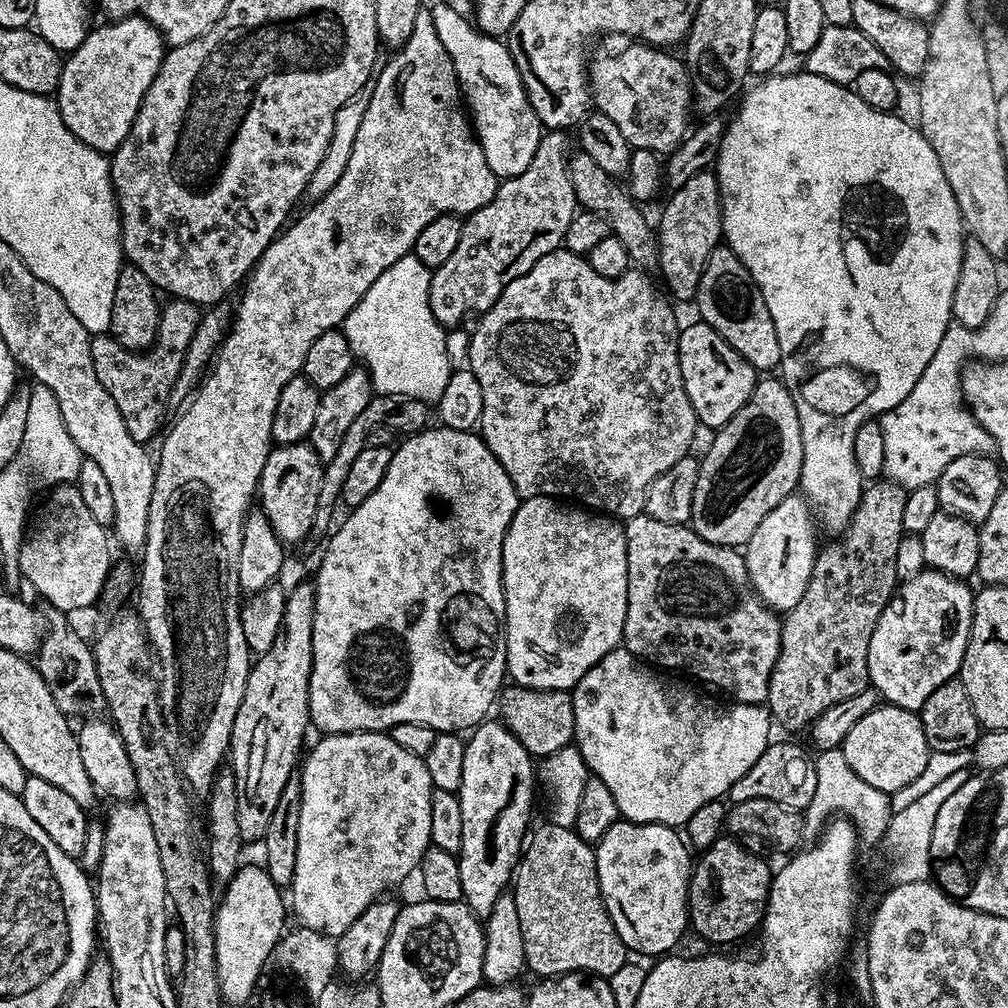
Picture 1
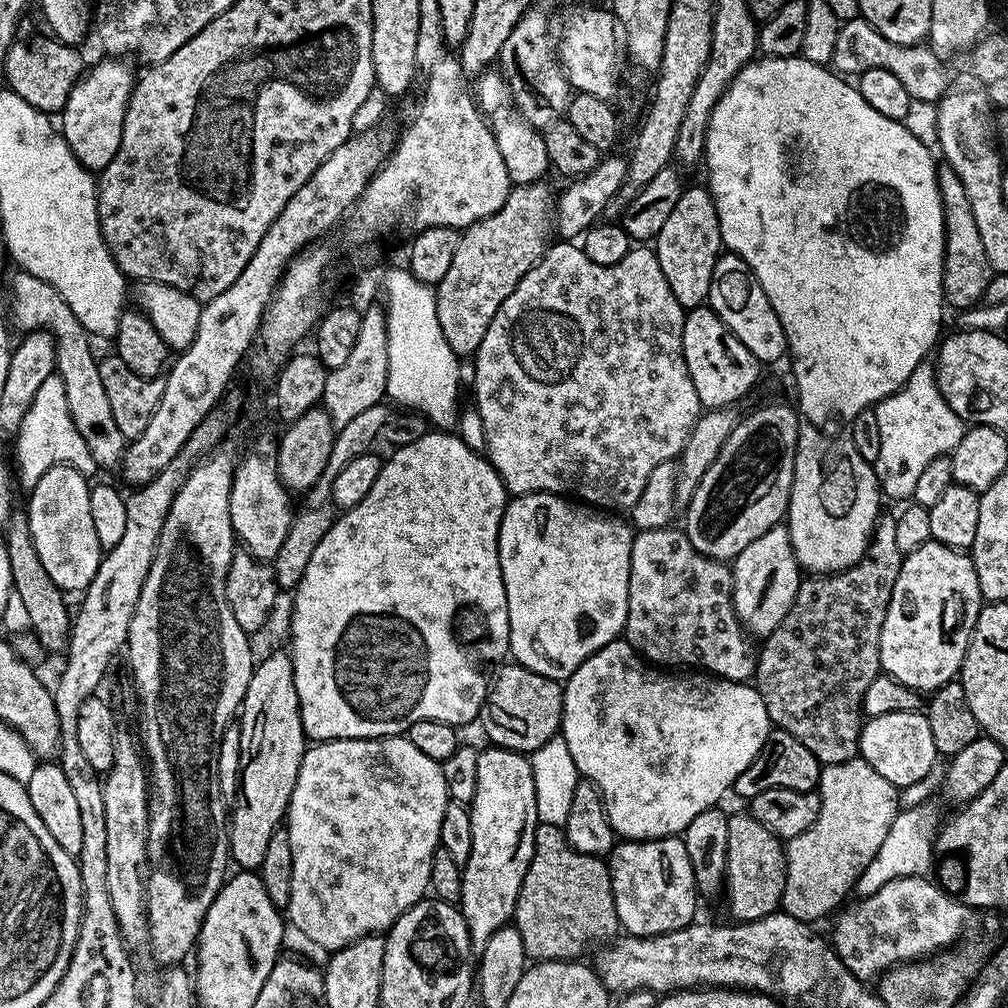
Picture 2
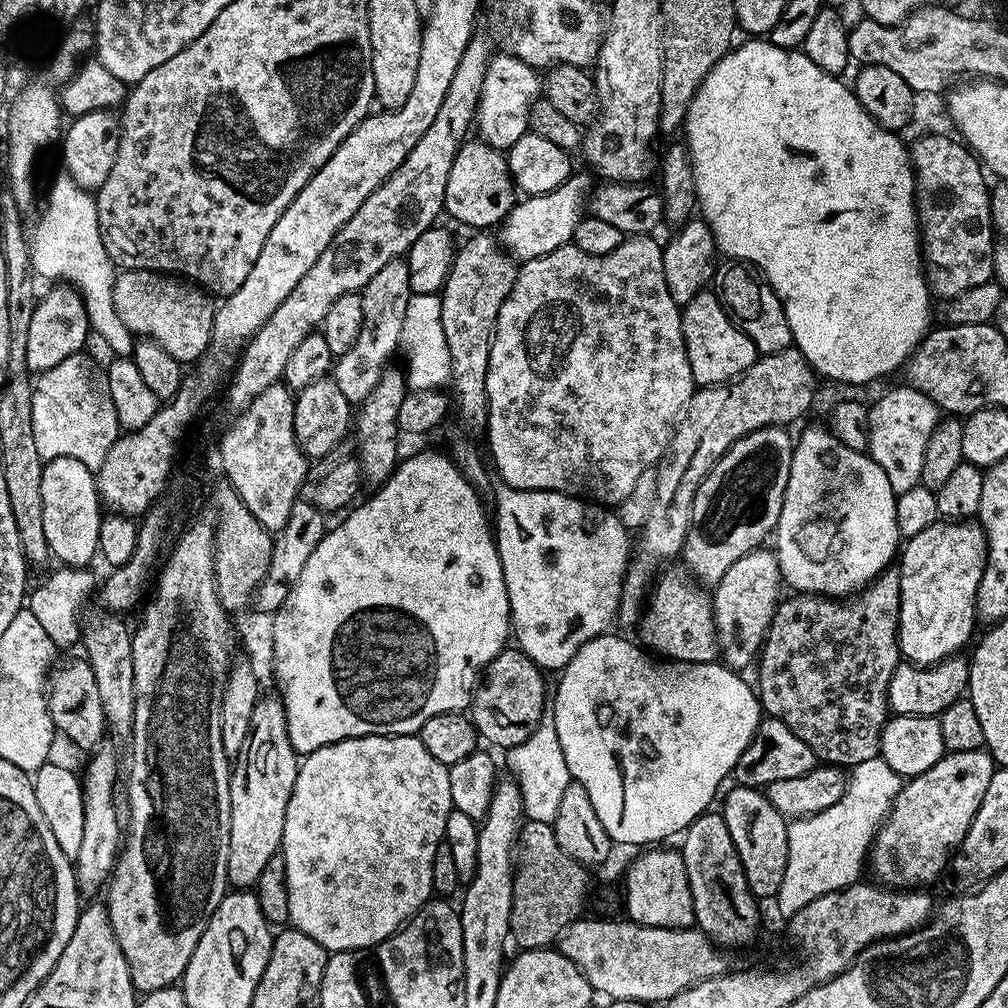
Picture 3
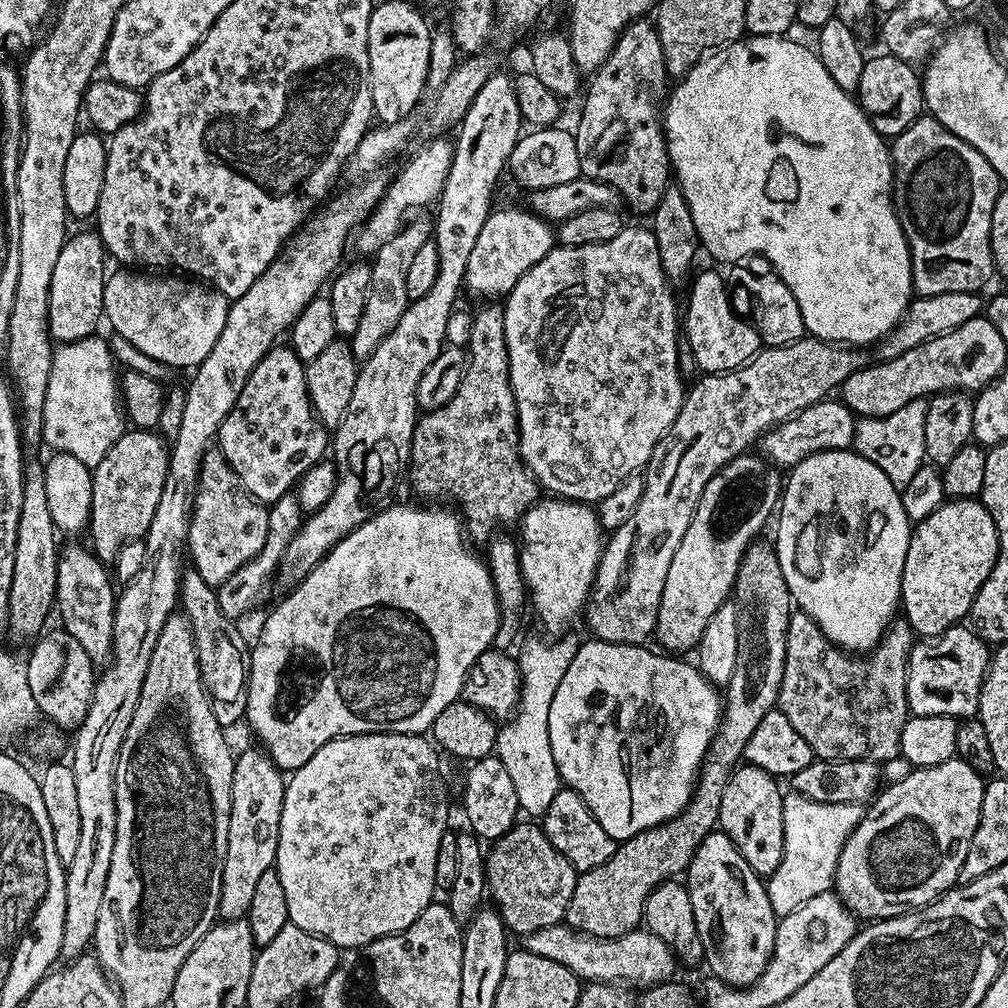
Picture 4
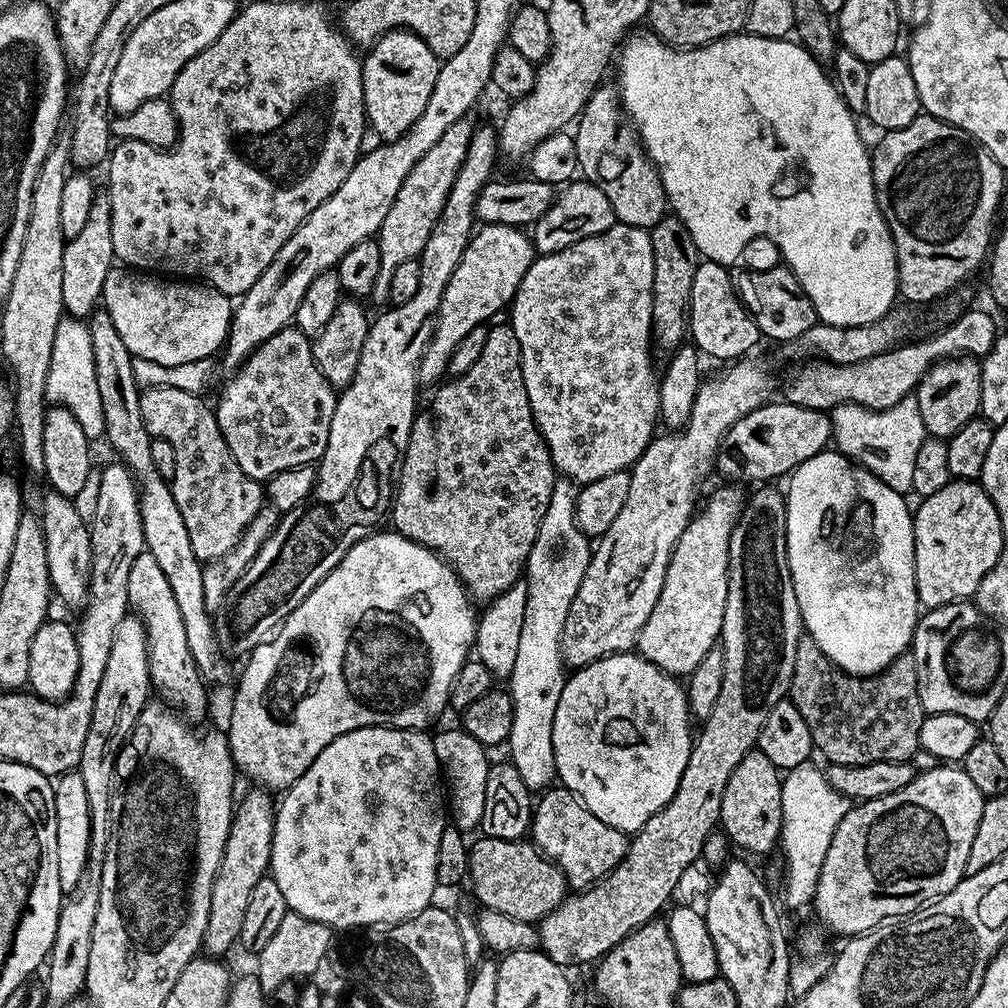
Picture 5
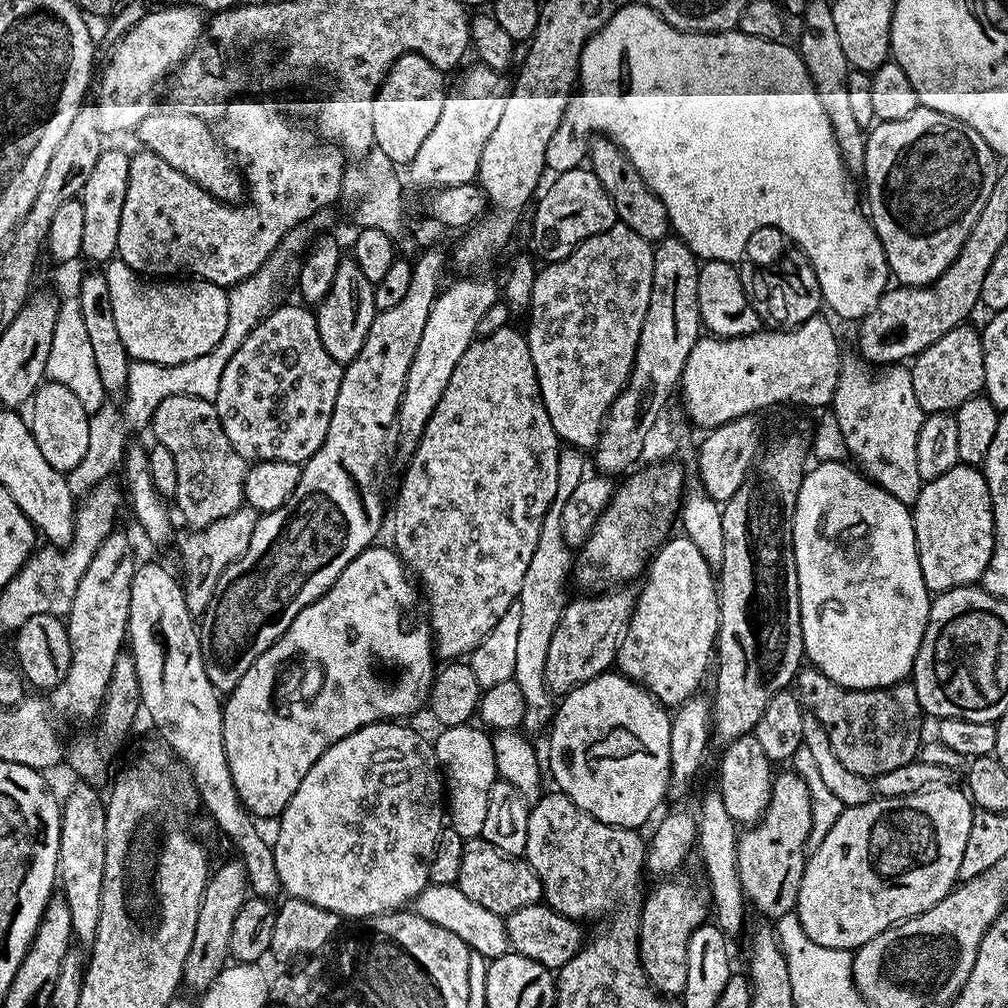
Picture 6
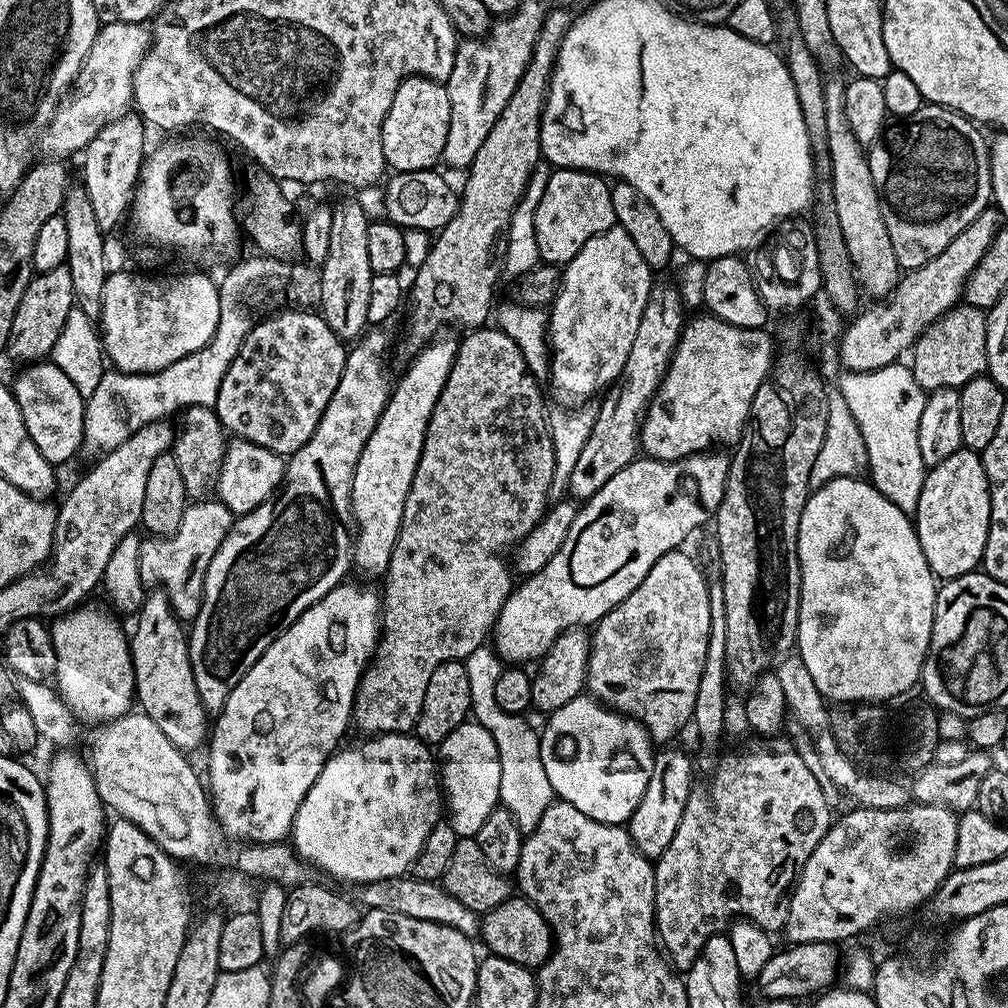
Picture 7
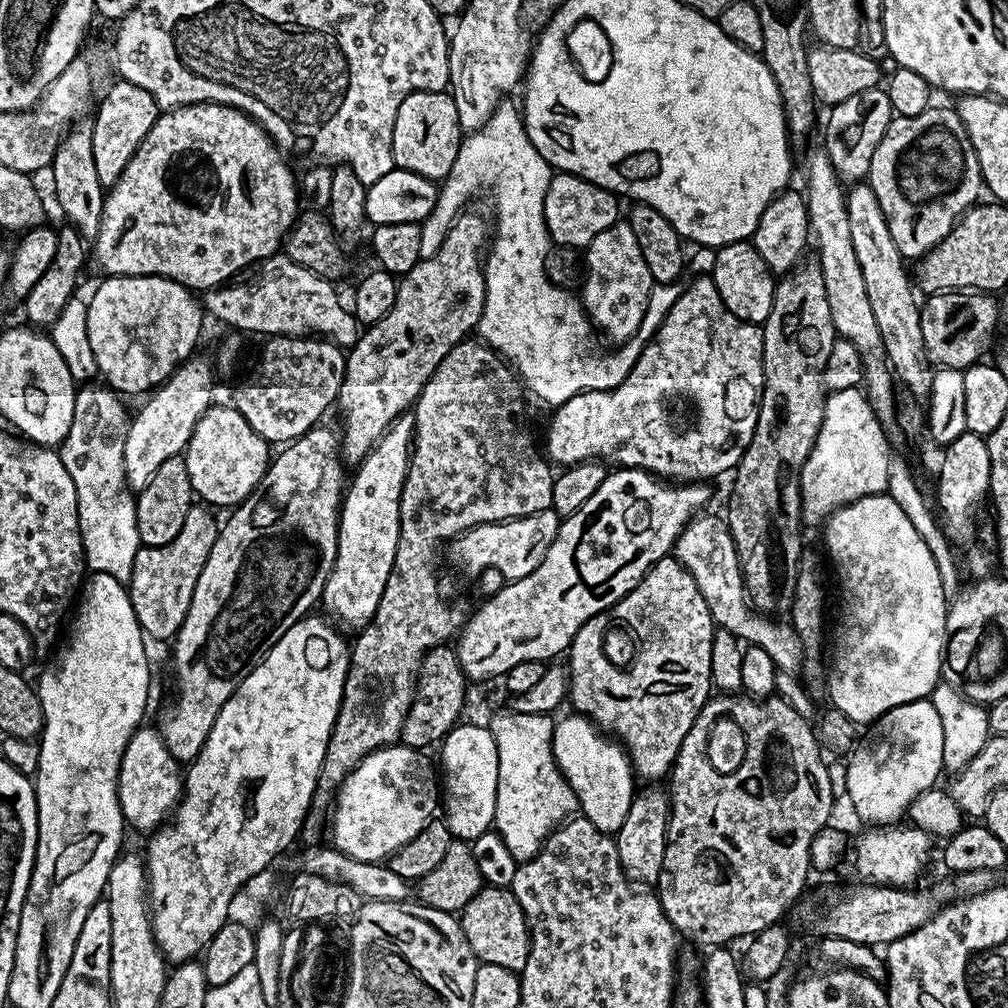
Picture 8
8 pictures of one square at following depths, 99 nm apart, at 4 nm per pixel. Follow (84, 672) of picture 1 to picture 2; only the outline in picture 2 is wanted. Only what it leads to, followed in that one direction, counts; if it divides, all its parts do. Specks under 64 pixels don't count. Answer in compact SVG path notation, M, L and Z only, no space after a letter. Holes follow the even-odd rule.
M20 510L13 511L12 519L9 520L6 525L6 531L8 531L8 533L6 533L6 539L8 541L8 553L10 554L10 572L12 574L12 586L13 586L13 589L18 594L18 598L22 598L22 603L24 603L24 605L26 606L26 611L28 611L28 613L30 614L30 622L32 623L31 631L39 640L43 648L43 651L45 653L48 653L48 654L50 654L50 652L63 653L65 649L67 649L68 647L68 639L72 634L72 621L73 621L73 617L70 615L70 608L68 612L68 604L66 601L64 601L64 600L67 600L65 593L61 592L58 586L54 586L54 582L50 578L50 574L46 574L46 570L42 566L42 558L38 558L38 550L34 546L34 538L32 537L32 528L30 527L30 525L28 525L27 515L25 515L23 511L20 511Z

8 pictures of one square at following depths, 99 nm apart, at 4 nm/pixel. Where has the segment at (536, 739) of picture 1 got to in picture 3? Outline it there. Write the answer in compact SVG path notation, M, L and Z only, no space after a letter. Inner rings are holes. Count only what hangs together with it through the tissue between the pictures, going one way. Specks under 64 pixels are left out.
M508 646L482 670L472 694L470 719L477 733L501 750L526 742L545 719L544 678L542 669L519 647Z

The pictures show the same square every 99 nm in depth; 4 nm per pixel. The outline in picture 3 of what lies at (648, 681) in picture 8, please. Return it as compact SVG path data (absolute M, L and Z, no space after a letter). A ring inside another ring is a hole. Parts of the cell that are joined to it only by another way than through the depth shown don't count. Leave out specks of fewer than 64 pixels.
M769 426L766 428L759 428L750 434L746 434L742 438L738 438L728 447L726 454L722 459L715 464L710 471L708 471L706 478L700 484L698 494L694 498L692 521L688 527L688 536L684 539L682 564L701 585L715 586L715 584L717 584L722 578L722 574L726 574L726 570L730 570L730 566L734 566L734 562L738 562L738 558L742 558L746 554L750 554L756 548L761 547L761 545L765 543L764 539L766 539L767 536L769 539L769 537L775 533L776 523L782 514L782 502L784 501L784 495L786 494L786 482L790 478L790 462L792 461L792 450L794 447L794 436L791 436L788 431L789 429L784 426Z

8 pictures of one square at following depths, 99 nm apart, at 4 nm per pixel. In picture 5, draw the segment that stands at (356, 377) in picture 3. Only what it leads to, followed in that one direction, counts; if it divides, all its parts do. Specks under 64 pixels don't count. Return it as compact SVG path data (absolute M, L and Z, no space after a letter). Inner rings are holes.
M465 118L454 122L426 154L406 174L406 182L402 182L402 190L398 190L398 198L394 198L394 206L390 206L390 214L382 222L378 233L378 243L382 254L382 266L378 270L378 282L374 282L371 299L387 305L390 294L390 278L394 278L394 270L402 266L402 262L415 260L426 246L426 238L430 238L430 230L434 230L434 222L438 222L438 214L442 214L442 206L446 206L446 198L458 178L458 170L466 158L466 150L470 146L470 138L474 131L471 119Z

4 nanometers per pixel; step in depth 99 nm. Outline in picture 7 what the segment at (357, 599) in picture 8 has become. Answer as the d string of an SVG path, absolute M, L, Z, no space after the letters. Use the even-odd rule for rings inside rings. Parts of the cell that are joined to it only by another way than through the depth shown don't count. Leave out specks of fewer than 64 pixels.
M452 330L437 332L422 351L407 361L408 369L404 377L397 384L395 381L389 391L386 406L358 458L352 479L352 519L355 528L352 564L355 571L357 568L368 576L380 578L388 570L390 554L402 526L404 503L414 482L414 470L418 470L418 458L422 458L430 414L434 414L442 386L446 384L446 378L450 378L460 345L455 334Z

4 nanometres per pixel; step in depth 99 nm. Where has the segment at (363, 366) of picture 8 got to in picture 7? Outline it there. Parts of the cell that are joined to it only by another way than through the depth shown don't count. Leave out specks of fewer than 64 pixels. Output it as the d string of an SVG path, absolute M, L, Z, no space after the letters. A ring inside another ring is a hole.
M553 7L544 17L538 42L534 42L534 54L514 94L510 94L506 110L502 110L498 122L494 122L490 134L486 134L482 150L474 154L474 162L466 170L468 177L464 180L464 192L462 188L459 193L460 204L454 218L435 233L426 260L415 269L416 277L406 300L408 330L400 344L405 357L415 356L437 332L449 326L471 330L487 325L488 315L491 312L493 315L492 295L496 292L496 279L502 276L502 249L508 227L532 172L542 160L540 119L548 100L548 87L552 85L558 50L569 23L570 16L560 8Z

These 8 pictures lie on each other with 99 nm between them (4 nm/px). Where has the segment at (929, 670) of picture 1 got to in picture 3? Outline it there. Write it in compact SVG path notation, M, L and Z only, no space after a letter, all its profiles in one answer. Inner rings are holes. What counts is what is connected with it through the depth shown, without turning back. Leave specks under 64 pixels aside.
M944 520L926 526L922 534L907 537L898 556L900 570L900 655L907 663L928 667L957 655L960 647L971 641L972 627L978 624L976 595L982 582L982 574L988 557L988 543L984 529L976 522Z

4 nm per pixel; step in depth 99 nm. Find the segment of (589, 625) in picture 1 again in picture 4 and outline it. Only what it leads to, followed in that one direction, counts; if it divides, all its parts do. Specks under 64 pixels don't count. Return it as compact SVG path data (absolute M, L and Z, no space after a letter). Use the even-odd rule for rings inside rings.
M563 498L544 499L533 504L519 521L518 549L520 551L520 569L522 570L526 596L530 601L530 608L536 611L536 616L540 619L541 626L549 632L547 635L560 638L569 631L567 628L576 619L578 621L581 619L588 603L588 595L592 593L592 583L596 577L596 567L600 562L600 553L602 551L602 529L600 520L589 505Z

